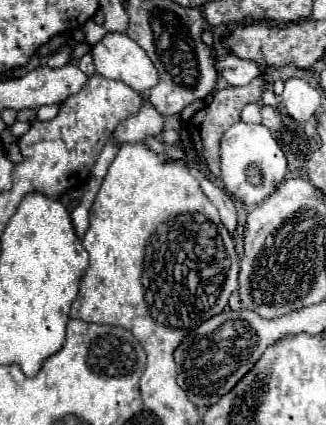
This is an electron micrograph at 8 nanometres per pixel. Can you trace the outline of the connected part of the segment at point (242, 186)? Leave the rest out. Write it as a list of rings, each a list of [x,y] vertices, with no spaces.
[[[234,123],[222,137],[222,183],[234,199],[240,199],[244,205],[256,205],[264,201],[286,177],[286,157],[270,131],[264,125]]]

